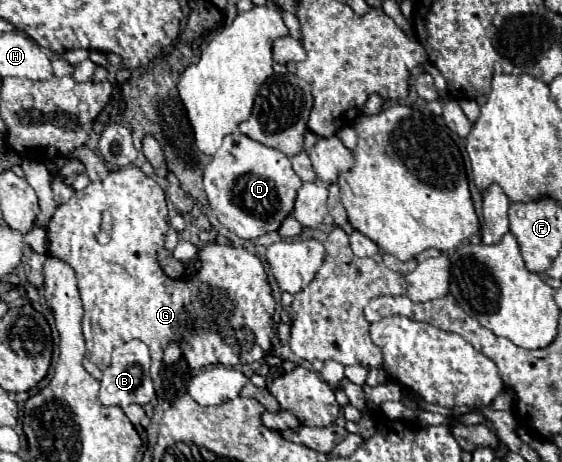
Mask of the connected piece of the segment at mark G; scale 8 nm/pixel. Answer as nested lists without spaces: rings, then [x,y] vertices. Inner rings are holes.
[[[130,165],[122,171],[114,171],[114,173],[108,173],[108,177],[100,179],[100,181],[92,181],[84,191],[78,191],[74,193],[64,205],[60,205],[48,225],[48,241],[50,241],[50,255],[56,257],[56,259],[64,259],[66,263],[70,263],[76,271],[76,279],[78,279],[78,291],[80,291],[80,299],[82,299],[82,307],[84,307],[84,317],[82,317],[82,335],[84,335],[84,341],[86,341],[86,359],[92,361],[94,365],[98,365],[100,369],[108,367],[108,359],[110,359],[110,353],[116,345],[120,343],[126,343],[126,341],[132,341],[132,339],[140,339],[144,341],[148,347],[150,347],[150,353],[154,353],[154,357],[162,357],[166,345],[170,341],[180,341],[182,343],[182,353],[188,361],[188,365],[192,369],[202,369],[202,367],[210,367],[210,365],[226,365],[226,367],[236,367],[236,365],[244,365],[244,363],[254,363],[254,361],[260,361],[264,357],[266,351],[270,351],[272,347],[272,337],[274,337],[274,321],[272,321],[272,313],[274,313],[274,297],[272,297],[272,291],[270,291],[270,285],[268,285],[268,279],[266,279],[266,271],[262,267],[262,263],[258,261],[256,255],[248,253],[246,249],[236,249],[236,247],[230,247],[230,245],[206,245],[200,253],[200,271],[194,275],[194,279],[190,281],[174,281],[170,277],[164,275],[164,271],[160,269],[158,261],[156,261],[156,251],[160,247],[164,247],[164,235],[168,231],[168,223],[166,223],[166,215],[168,215],[168,207],[166,207],[166,197],[164,197],[164,191],[162,187],[148,175],[142,173],[140,167],[136,165]],[[108,211],[114,219],[114,227],[112,227],[112,235],[110,235],[110,241],[106,245],[100,245],[96,241],[96,233],[100,231],[100,217],[102,213]]]

